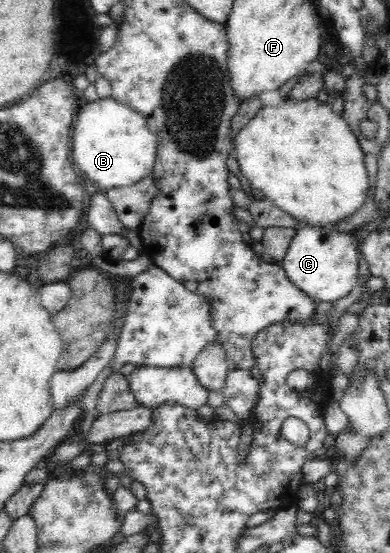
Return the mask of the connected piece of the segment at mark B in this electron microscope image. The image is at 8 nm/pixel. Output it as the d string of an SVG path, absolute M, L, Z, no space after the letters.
M112 97L98 99L92 104L88 104L86 108L82 108L82 112L78 114L73 125L72 160L80 166L80 170L84 172L86 178L99 190L107 191L112 188L129 187L152 174L157 157L157 138L149 129L145 116L133 108L123 105Z

